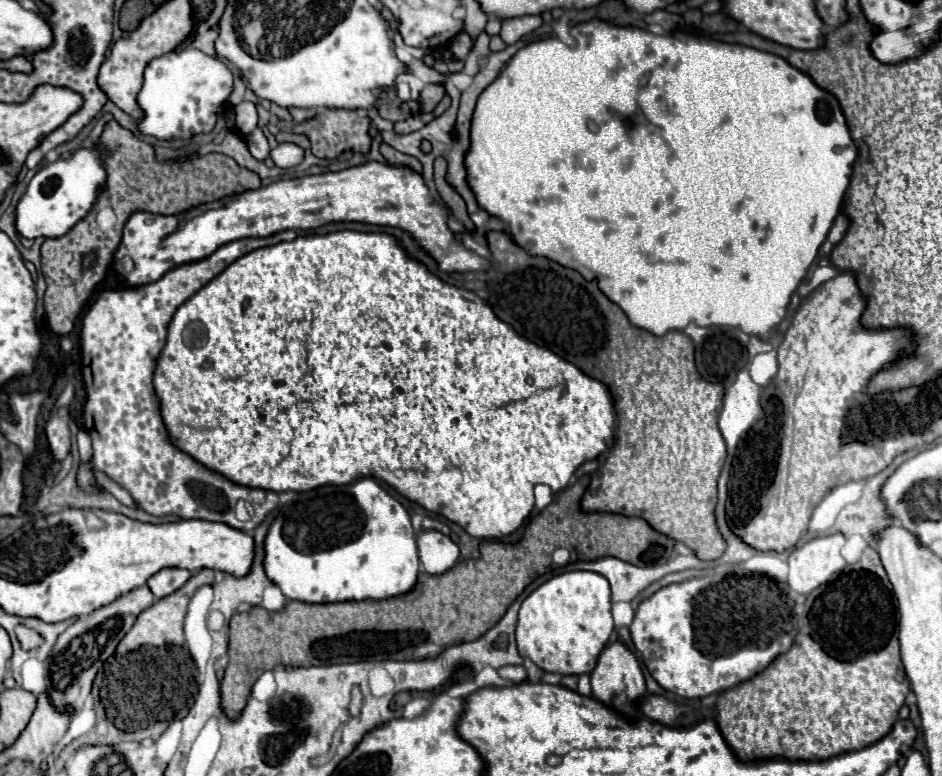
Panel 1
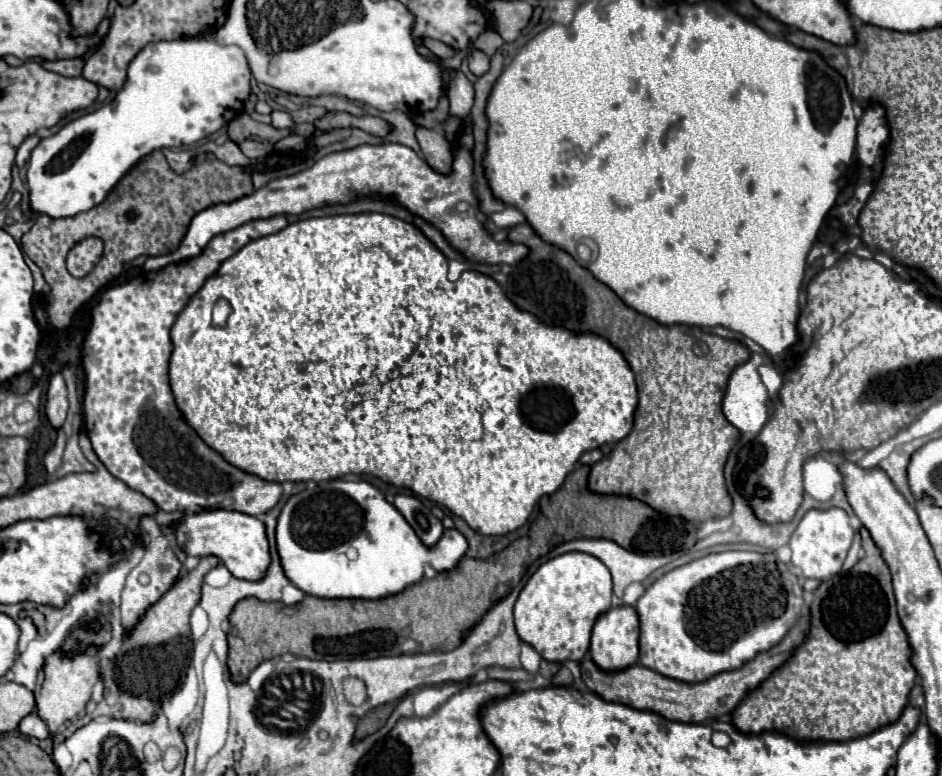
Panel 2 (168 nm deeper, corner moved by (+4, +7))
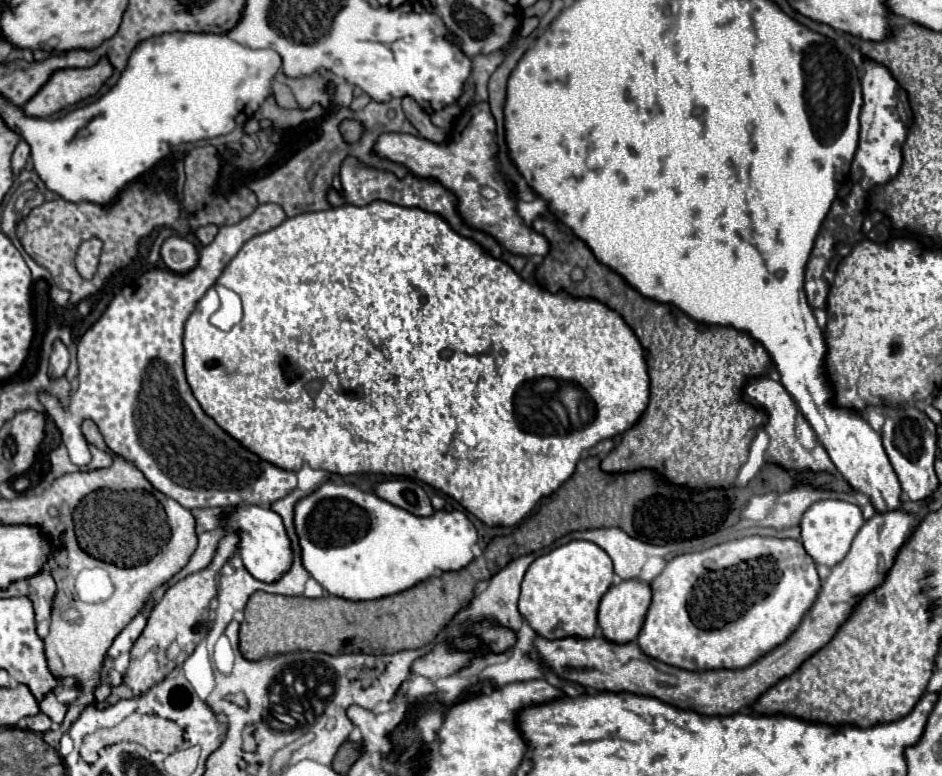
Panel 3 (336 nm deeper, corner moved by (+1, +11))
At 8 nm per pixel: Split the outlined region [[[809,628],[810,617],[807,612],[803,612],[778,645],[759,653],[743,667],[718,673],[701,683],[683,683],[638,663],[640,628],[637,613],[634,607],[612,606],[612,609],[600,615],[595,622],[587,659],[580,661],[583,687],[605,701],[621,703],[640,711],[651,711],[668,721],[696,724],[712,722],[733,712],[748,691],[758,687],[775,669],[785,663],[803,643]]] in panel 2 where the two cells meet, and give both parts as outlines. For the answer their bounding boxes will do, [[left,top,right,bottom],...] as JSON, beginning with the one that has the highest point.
[[587,607,639,672],[580,612,810,724]]

